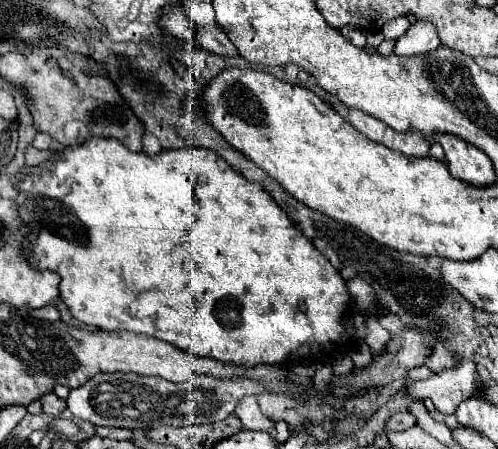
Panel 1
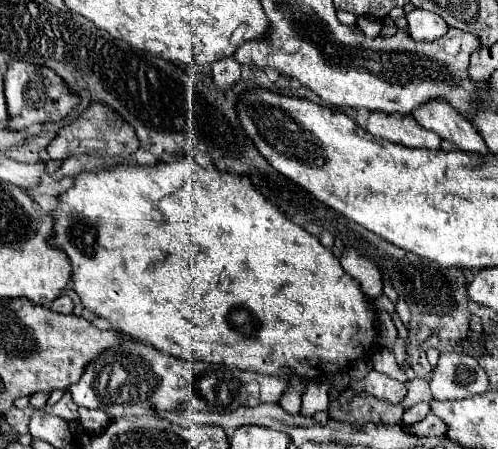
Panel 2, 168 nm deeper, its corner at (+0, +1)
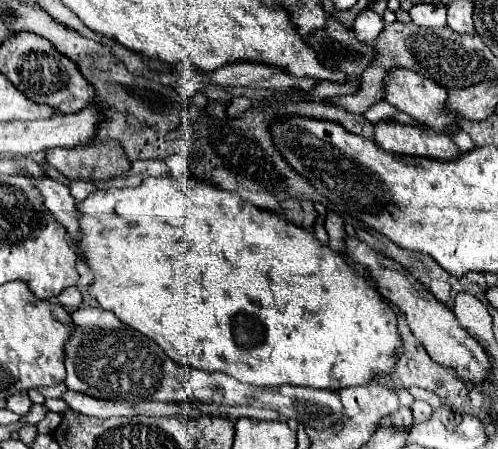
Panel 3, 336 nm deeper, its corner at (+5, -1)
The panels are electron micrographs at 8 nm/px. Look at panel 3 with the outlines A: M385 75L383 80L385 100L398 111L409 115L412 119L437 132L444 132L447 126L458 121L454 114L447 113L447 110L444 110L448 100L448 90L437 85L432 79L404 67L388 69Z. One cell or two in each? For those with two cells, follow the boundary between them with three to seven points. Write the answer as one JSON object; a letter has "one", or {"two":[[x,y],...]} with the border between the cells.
{"A":"one"}

